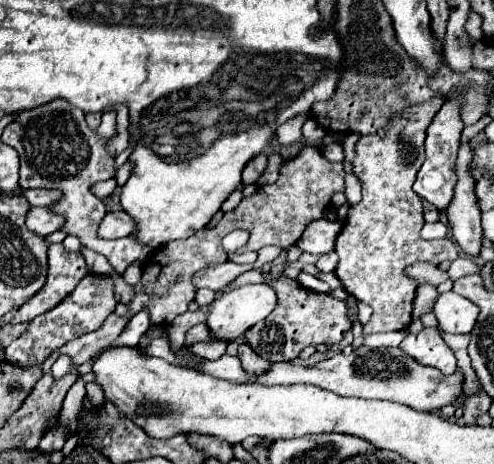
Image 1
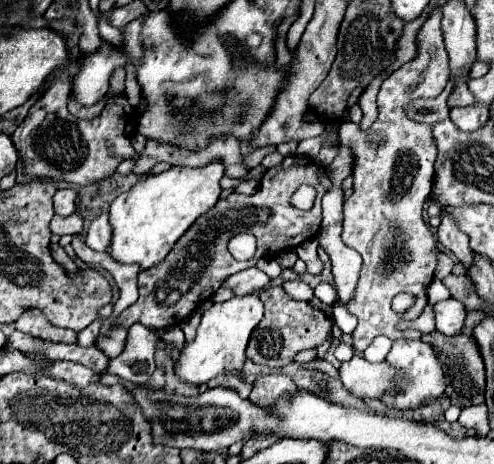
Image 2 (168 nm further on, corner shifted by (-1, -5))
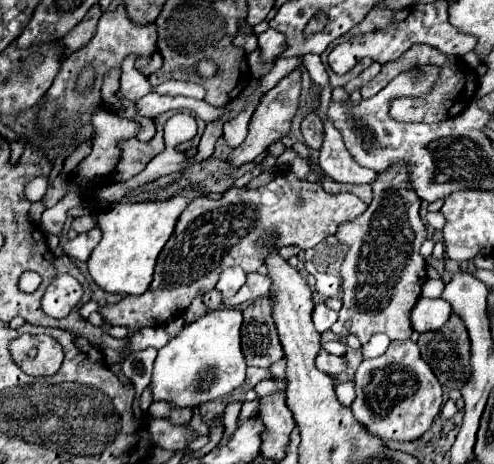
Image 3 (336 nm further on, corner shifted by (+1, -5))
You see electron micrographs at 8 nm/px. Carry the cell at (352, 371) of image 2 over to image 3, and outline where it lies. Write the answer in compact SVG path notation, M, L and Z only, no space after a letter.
M322 350L320 356L318 356L318 366L328 376L338 376L338 374L342 374L342 372L348 370L348 358L334 356L334 354L328 354L326 350Z

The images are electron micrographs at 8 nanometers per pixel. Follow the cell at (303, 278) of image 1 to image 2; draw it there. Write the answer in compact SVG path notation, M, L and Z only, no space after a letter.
M337 302L331 305L335 322L342 333L351 335L357 326L357 318L351 315L345 305Z

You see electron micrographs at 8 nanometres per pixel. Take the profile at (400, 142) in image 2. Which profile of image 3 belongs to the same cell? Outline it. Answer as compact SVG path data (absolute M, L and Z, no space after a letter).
M392 164L388 170L378 172L376 180L370 184L374 198L364 214L350 222L342 222L338 226L338 240L348 246L348 254L342 264L342 310L338 312L338 320L332 326L332 332L338 336L356 334L362 344L366 344L374 334L382 332L390 340L408 340L414 332L410 322L410 312L420 298L422 284L428 280L426 276L426 260L420 256L420 246L428 238L428 230L420 218L420 198L410 184L410 172L406 164Z

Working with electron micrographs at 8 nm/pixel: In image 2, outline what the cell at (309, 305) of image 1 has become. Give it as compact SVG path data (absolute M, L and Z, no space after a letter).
M280 286L260 290L260 300L264 304L264 318L254 328L250 342L248 342L248 348L246 348L246 356L256 364L264 364L272 370L286 366L294 360L294 356L300 350L320 346L332 330L330 318L324 312L314 310L308 302L300 302L300 300L290 298L284 292L284 288L280 288Z

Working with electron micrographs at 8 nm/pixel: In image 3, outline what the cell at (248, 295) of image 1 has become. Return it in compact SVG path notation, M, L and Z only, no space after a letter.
M220 308L208 312L200 320L184 326L184 330L172 338L164 348L158 350L152 374L152 396L154 400L168 400L176 406L196 406L232 392L244 382L246 362L240 348L242 310Z

